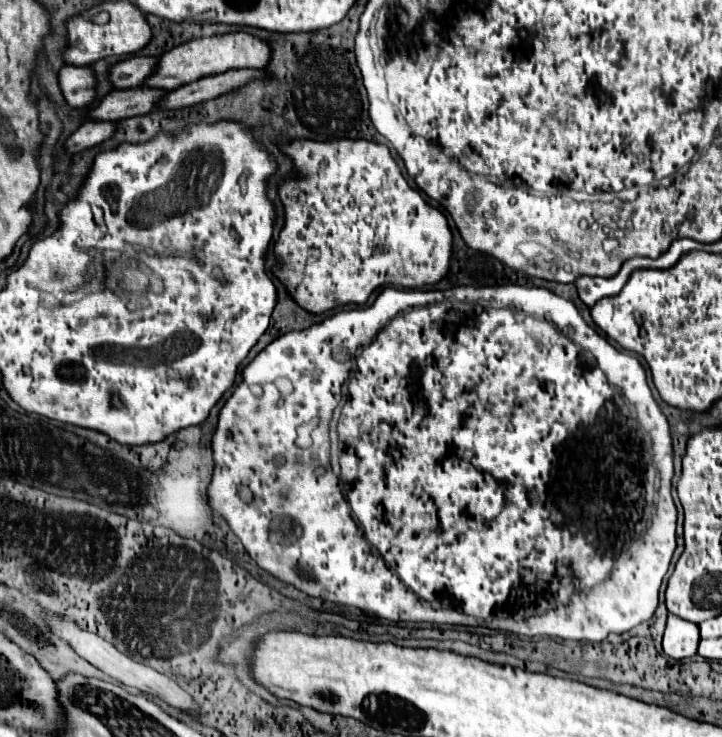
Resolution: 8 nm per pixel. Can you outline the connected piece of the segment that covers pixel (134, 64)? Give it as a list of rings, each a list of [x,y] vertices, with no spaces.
[[[130,57],[108,69],[108,81],[114,89],[140,87],[152,73],[156,57]]]

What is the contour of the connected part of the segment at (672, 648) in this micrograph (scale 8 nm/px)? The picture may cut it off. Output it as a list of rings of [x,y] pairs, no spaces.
[[[668,615],[664,641],[662,641],[664,653],[668,657],[680,661],[680,659],[688,659],[688,657],[696,655],[698,641],[700,641],[698,625],[694,625],[690,621],[684,621],[676,615]]]

